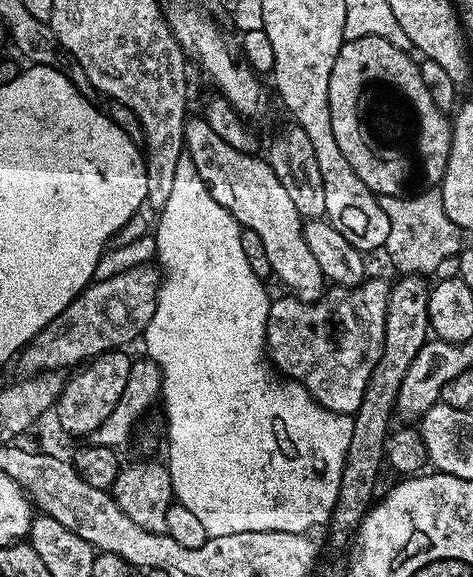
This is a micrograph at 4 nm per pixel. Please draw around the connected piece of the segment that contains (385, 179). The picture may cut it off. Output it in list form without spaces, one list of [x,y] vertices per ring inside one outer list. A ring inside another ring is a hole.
[[[370,36],[356,40],[344,40],[337,54],[337,62],[333,62],[333,74],[329,74],[329,114],[333,122],[333,138],[337,138],[337,146],[341,146],[341,154],[353,166],[357,178],[369,186],[376,196],[401,196],[399,182],[399,164],[401,156],[407,156],[407,144],[411,148],[421,146],[421,116],[415,100],[433,98],[421,76],[419,64],[406,52],[402,52],[393,42],[385,42],[385,38]]]

